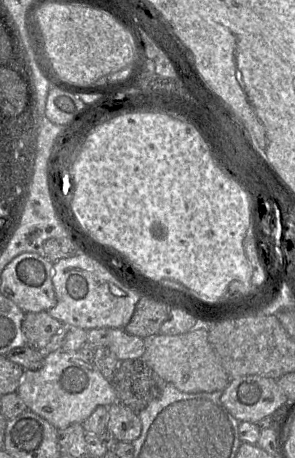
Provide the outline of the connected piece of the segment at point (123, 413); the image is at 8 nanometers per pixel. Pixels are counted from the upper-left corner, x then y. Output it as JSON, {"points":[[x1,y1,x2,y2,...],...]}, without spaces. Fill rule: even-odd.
{"points":[[120,402,108,406,109,430,118,441,132,442,139,437,142,430,138,413]]}

